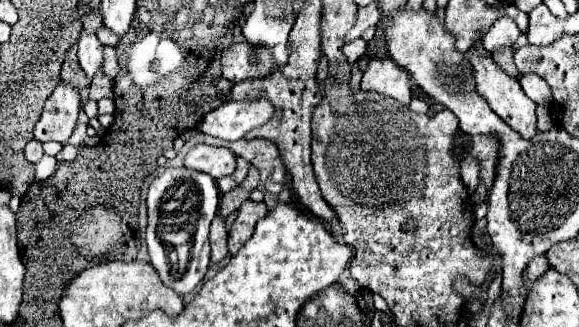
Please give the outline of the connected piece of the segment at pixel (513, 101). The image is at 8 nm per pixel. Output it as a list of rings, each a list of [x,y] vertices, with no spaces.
[[[475,57],[471,59],[471,65],[477,93],[487,101],[487,105],[523,139],[531,139],[533,135],[537,135],[537,115],[535,115],[537,105],[523,93],[519,81],[509,77],[491,57]]]

